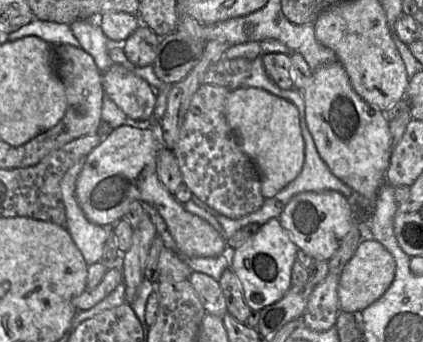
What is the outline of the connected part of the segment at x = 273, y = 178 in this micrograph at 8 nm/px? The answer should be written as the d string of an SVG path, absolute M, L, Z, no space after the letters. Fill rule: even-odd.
M254 87L230 90L225 115L241 150L254 162L261 179L265 199L273 198L294 181L305 161L298 108L290 101Z

